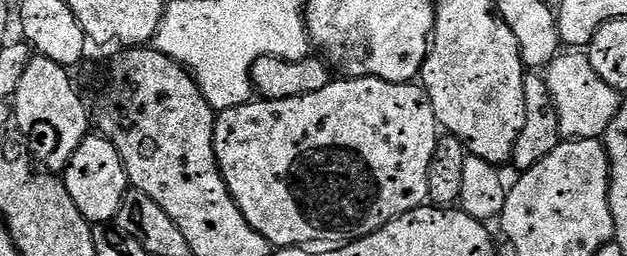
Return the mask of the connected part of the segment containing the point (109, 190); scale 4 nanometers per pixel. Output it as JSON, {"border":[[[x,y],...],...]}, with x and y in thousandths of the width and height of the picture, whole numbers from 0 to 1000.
{"border":[[[158,516],[142,520],[140,535],[131,547],[131,563],[124,563],[124,594],[112,609],[108,652],[99,672],[99,707],[105,750],[112,750],[112,781],[118,781],[124,828],[131,828],[134,855],[148,875],[177,871],[185,848],[188,813],[195,813],[195,781],[207,738],[204,676],[195,641],[195,609],[188,578],[182,578],[182,563],[175,563],[175,547],[169,547]]]}

